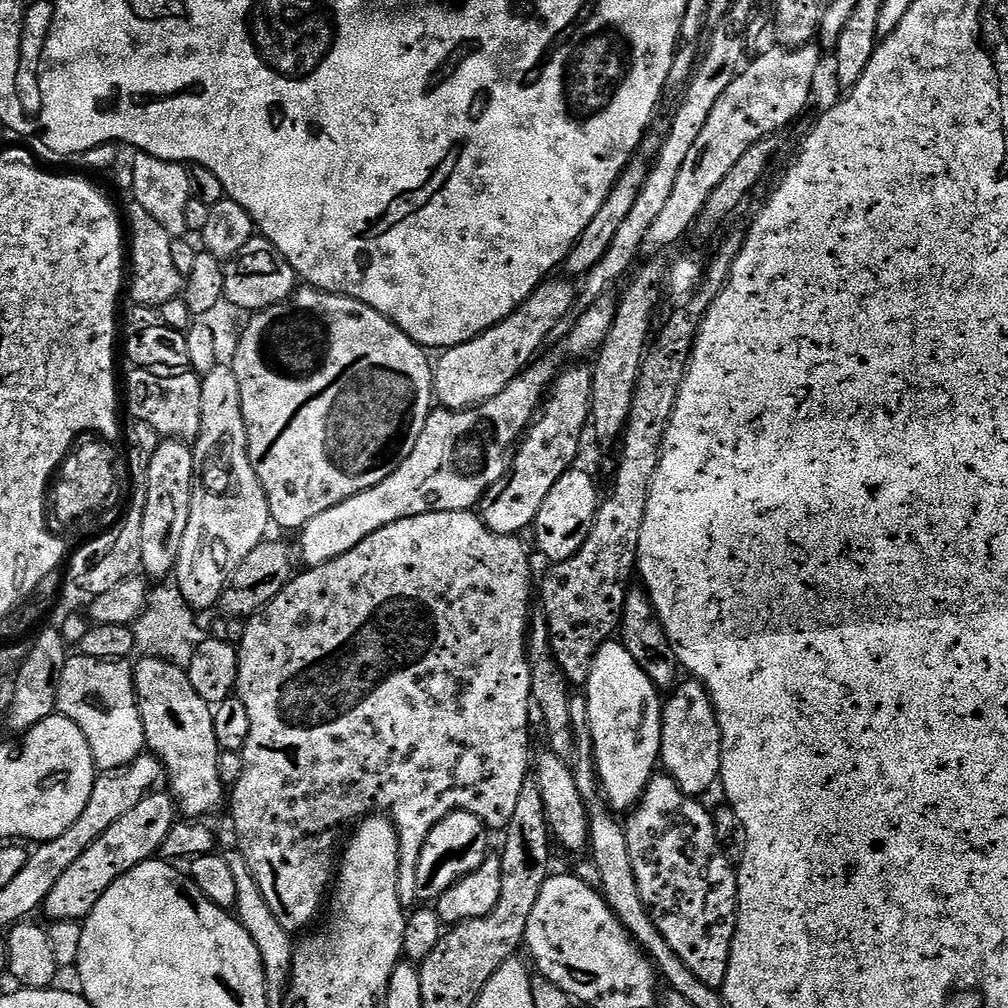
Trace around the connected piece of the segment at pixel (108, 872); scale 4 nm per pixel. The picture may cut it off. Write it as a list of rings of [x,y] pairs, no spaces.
[[[153,790],[134,806],[134,810],[129,810],[127,814],[122,814],[106,834],[99,836],[94,843],[82,854],[82,858],[76,859],[74,866],[58,878],[58,883],[54,885],[54,890],[46,898],[42,909],[43,915],[49,916],[52,922],[82,922],[98,906],[98,898],[114,886],[122,874],[134,870],[142,862],[153,859],[159,853],[162,842],[166,842],[166,834],[178,822],[178,809],[176,801],[164,790]]]

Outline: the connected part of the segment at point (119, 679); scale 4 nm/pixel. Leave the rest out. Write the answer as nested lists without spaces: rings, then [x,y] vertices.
[[[79,654],[69,655],[66,670],[62,670],[56,712],[70,718],[70,722],[86,734],[86,742],[100,772],[134,762],[146,748],[133,671],[133,665],[128,662],[95,660]]]

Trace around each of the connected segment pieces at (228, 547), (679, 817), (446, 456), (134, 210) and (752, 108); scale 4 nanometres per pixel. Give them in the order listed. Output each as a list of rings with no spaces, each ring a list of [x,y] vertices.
[[[220,362],[214,370],[203,373],[200,381],[202,386],[202,426],[200,434],[194,441],[194,486],[192,487],[192,501],[190,502],[190,522],[186,522],[186,535],[182,538],[182,550],[178,554],[178,562],[176,563],[176,571],[174,573],[174,583],[180,588],[182,597],[186,600],[192,611],[201,614],[207,608],[215,609],[220,602],[220,595],[226,590],[228,579],[234,574],[234,570],[238,570],[240,563],[246,558],[246,554],[250,554],[250,550],[254,550],[254,546],[258,546],[269,535],[270,506],[268,505],[268,495],[264,493],[262,482],[258,478],[258,474],[254,474],[254,466],[250,462],[250,454],[248,453],[248,431],[246,430],[246,422],[242,414],[242,398],[238,390],[238,378],[234,374],[234,370],[227,363]]]
[[[653,774],[640,795],[639,804],[627,817],[626,842],[630,846],[630,866],[634,866],[638,894],[642,894],[642,902],[650,918],[654,918],[654,926],[658,926],[662,938],[670,942],[674,954],[678,954],[678,958],[682,958],[682,962],[686,962],[706,986],[720,990],[724,987],[732,939],[736,933],[737,869],[718,844],[713,813],[700,803],[697,797],[687,796],[673,776]]]
[[[537,359],[528,365],[519,376],[516,376],[510,382],[510,386],[506,386],[506,390],[502,390],[502,394],[498,394],[494,398],[490,398],[481,404],[475,404],[472,408],[461,408],[453,410],[443,406],[437,407],[426,418],[426,426],[422,426],[422,438],[418,438],[418,446],[414,446],[414,454],[410,454],[410,458],[406,458],[406,462],[402,462],[402,466],[398,466],[398,470],[394,470],[394,474],[390,474],[386,478],[382,478],[382,482],[378,482],[378,486],[374,486],[365,492],[354,494],[350,498],[346,498],[346,502],[338,502],[338,506],[330,506],[330,510],[326,510],[322,514],[318,514],[318,518],[310,518],[310,522],[299,529],[300,536],[300,552],[298,548],[298,556],[305,560],[308,568],[317,568],[326,562],[330,562],[334,558],[338,558],[342,554],[346,554],[350,550],[354,550],[354,546],[358,546],[358,542],[362,542],[366,538],[370,538],[370,534],[374,534],[378,530],[382,530],[386,526],[390,526],[394,522],[398,522],[402,518],[410,518],[418,514],[426,514],[427,512],[467,512],[475,509],[483,500],[484,496],[490,490],[490,486],[494,486],[508,473],[510,457],[513,455],[514,449],[517,447],[518,441],[528,431],[534,417],[537,415],[538,409],[541,407],[542,401],[545,399],[546,393],[557,375],[558,367],[552,360]]]
[[[135,200],[129,201],[126,210],[130,231],[130,278],[136,287],[136,295],[131,297],[135,305],[160,306],[181,295],[185,285],[184,277],[178,272],[171,253],[173,237],[156,218],[151,217],[142,204]]]
[[[815,43],[806,44],[801,48],[771,47],[761,56],[756,56],[753,60],[751,57],[734,78],[734,82],[726,86],[722,98],[714,102],[714,110],[710,110],[710,118],[706,118],[706,127],[702,130],[702,134],[698,134],[690,154],[686,154],[686,162],[682,162],[682,170],[674,182],[674,191],[670,194],[670,199],[666,201],[666,207],[658,214],[657,220],[650,225],[650,231],[647,232],[644,243],[645,253],[656,254],[666,250],[662,248],[678,243],[687,232],[691,233],[710,194],[718,186],[718,182],[722,182],[722,178],[726,178],[726,174],[730,174],[730,170],[738,166],[742,154],[746,154],[746,150],[750,150],[754,142],[779,133],[781,131],[779,128],[794,123],[803,114],[804,107],[812,96],[812,87],[816,84],[816,71],[820,68],[820,56],[822,56],[821,49]]]

